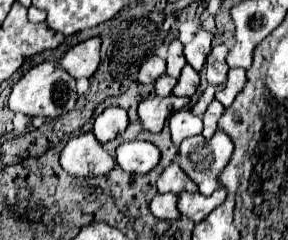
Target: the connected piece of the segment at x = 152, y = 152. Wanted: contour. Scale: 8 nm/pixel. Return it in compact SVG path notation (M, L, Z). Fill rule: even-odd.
M131 140L119 144L115 160L129 174L149 174L159 164L161 152L151 142Z

